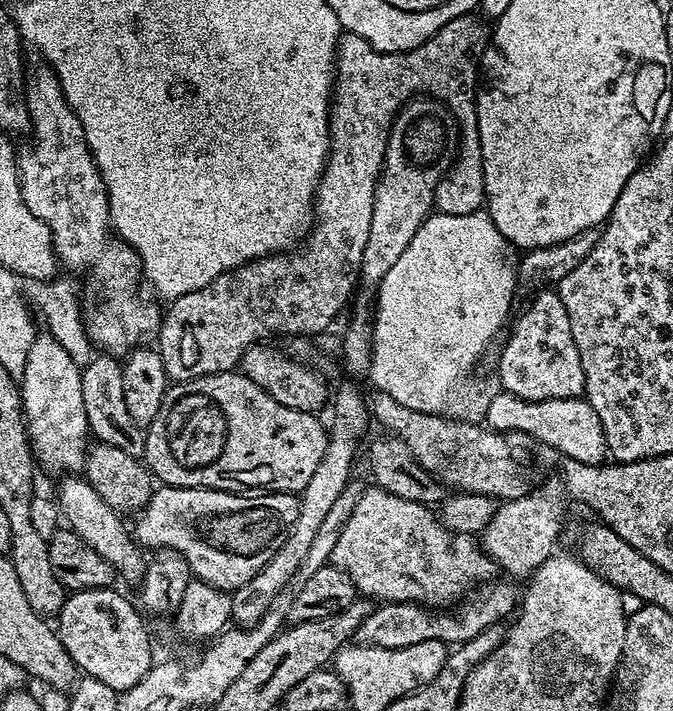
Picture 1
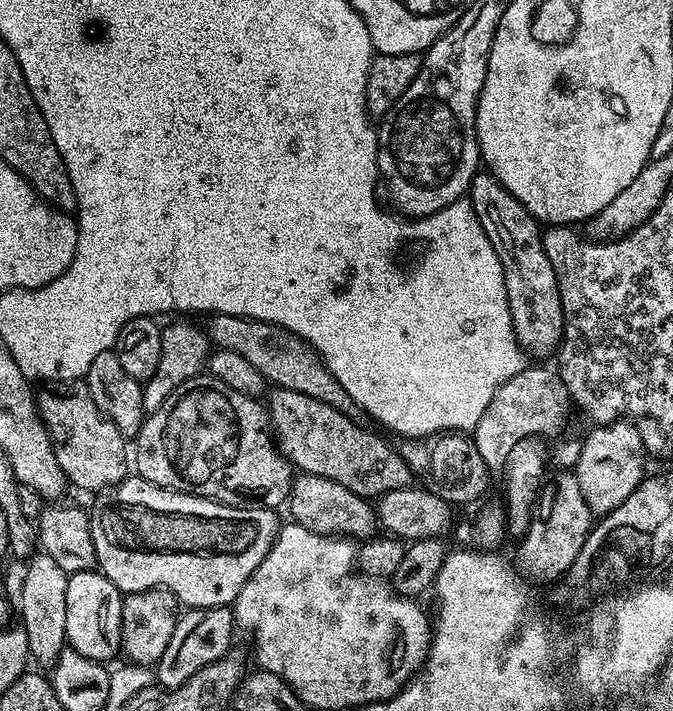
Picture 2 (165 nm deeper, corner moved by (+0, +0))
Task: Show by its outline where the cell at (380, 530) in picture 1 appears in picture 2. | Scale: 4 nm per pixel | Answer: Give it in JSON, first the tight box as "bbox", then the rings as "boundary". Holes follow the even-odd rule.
{"bbox":[287,472,374,538],"boundary":[[[309,472],[293,479],[292,488],[288,491],[287,508],[292,515],[289,517],[295,523],[306,526],[306,530],[314,530],[314,534],[368,538],[374,532],[374,508],[365,497],[346,490],[346,486],[338,486],[338,482],[330,482],[330,478],[322,478]]]}

